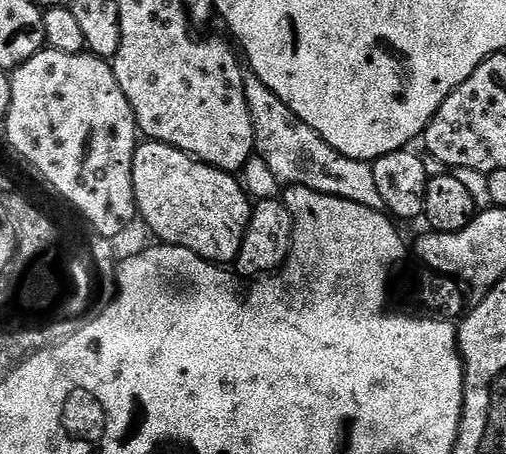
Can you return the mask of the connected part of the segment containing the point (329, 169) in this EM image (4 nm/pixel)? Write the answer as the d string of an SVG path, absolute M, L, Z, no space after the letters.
M249 67L243 70L245 83L245 103L249 103L249 115L253 119L253 139L255 140L254 156L265 159L277 175L280 186L300 185L313 191L321 191L325 195L333 195L341 199L349 199L353 203L361 203L361 207L383 209L381 190L377 187L377 179L373 176L373 164L370 161L358 161L341 155L309 123L305 123Z

